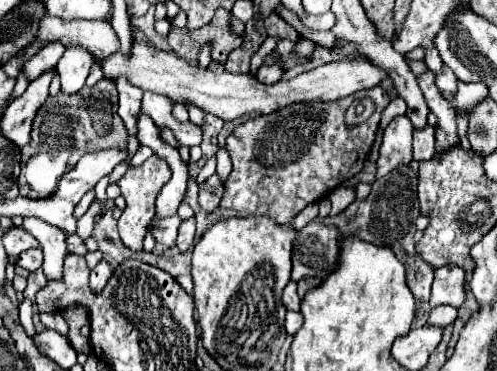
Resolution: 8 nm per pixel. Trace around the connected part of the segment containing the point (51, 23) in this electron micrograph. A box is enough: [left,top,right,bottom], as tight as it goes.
[37,17,117,59]

